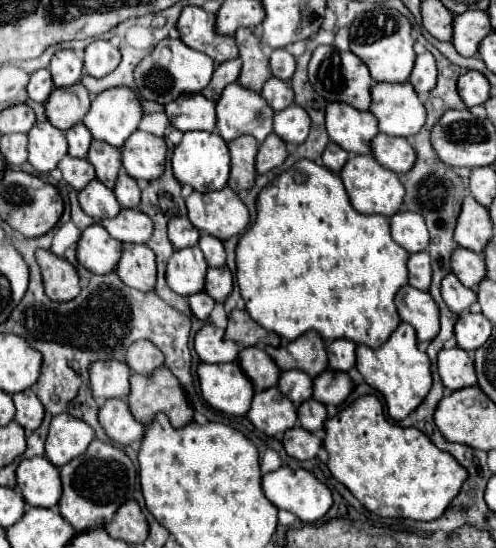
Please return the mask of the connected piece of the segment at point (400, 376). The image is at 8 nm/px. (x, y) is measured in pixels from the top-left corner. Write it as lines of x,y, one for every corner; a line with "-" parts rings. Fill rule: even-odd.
403,322
393,332
393,336
377,350
363,344
357,346
357,370
361,372
369,386
377,388
385,396
389,416
395,420
403,420
407,414
411,414
431,390
433,378
429,366
431,366
429,356
425,352
419,352
415,328
409,326
407,322

